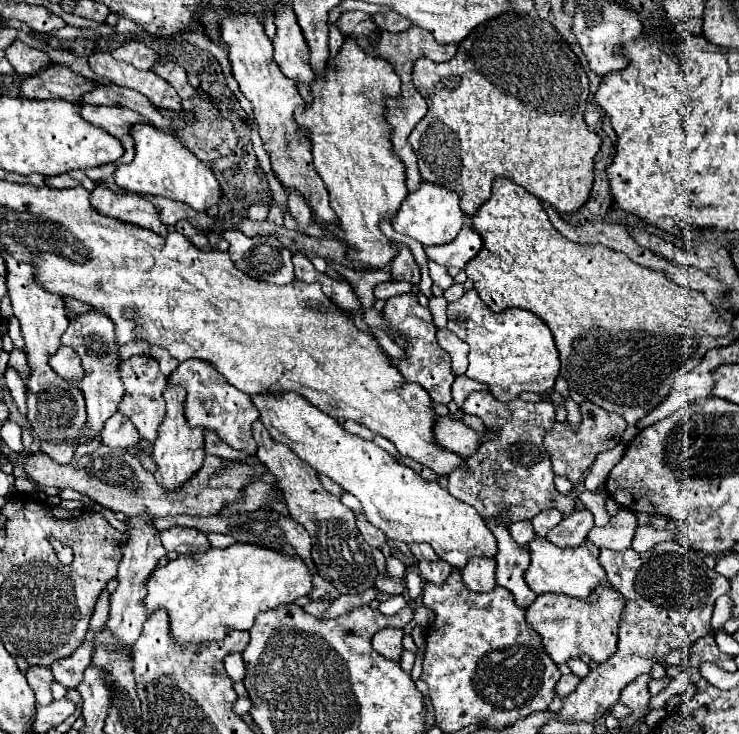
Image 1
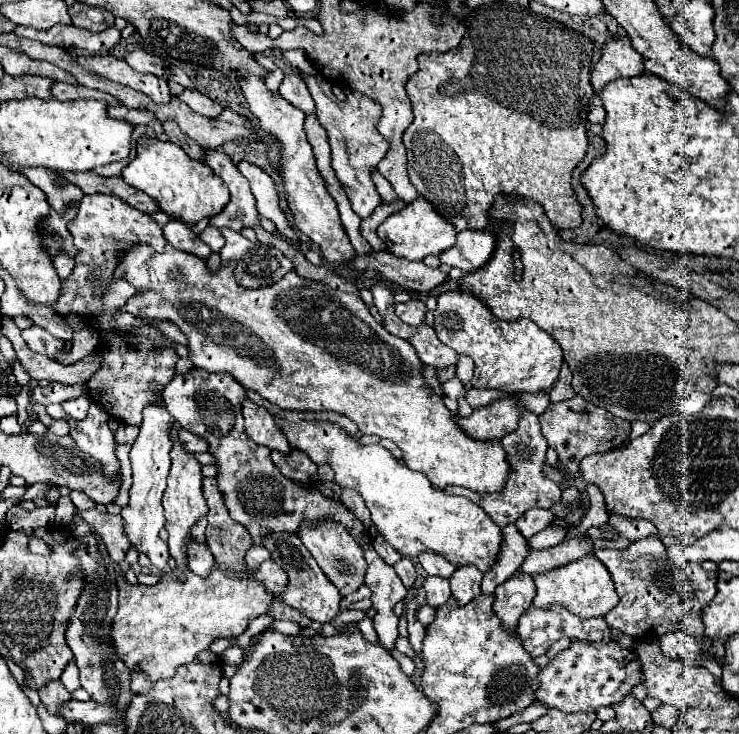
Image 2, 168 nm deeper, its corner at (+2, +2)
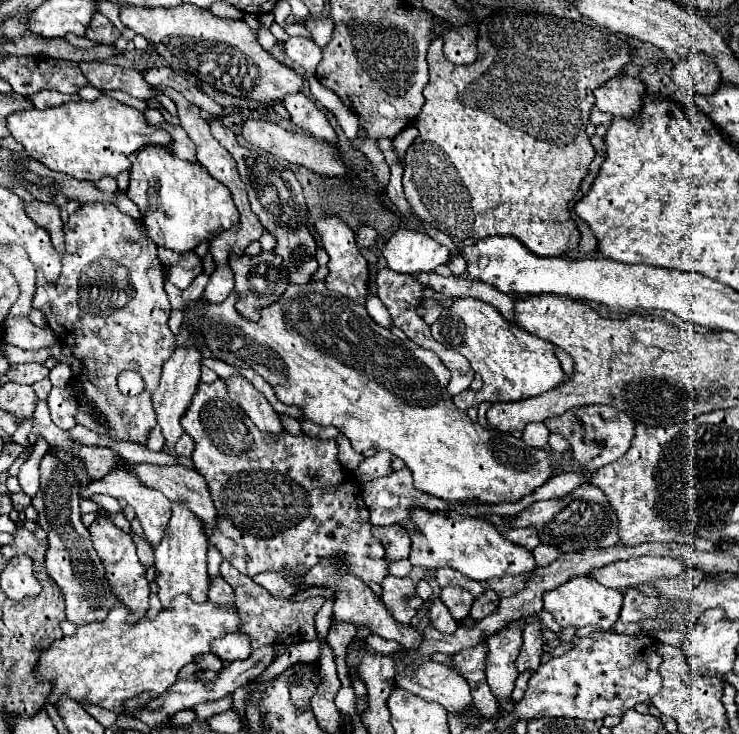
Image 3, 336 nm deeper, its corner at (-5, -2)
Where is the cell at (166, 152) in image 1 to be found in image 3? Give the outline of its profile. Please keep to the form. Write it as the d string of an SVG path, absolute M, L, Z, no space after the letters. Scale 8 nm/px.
M145 146L131 156L131 182L127 196L145 214L149 238L165 248L187 252L203 240L213 240L223 230L237 226L239 212L225 184L213 178L201 164L179 160L165 146Z

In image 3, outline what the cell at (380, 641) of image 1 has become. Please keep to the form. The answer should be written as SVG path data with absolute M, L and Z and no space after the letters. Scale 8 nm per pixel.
M221 378L213 384L199 382L189 408L181 418L181 426L195 440L191 458L195 470L205 474L217 508L217 526L205 530L209 544L215 544L223 558L241 574L255 576L261 572L281 570L295 582L293 576L313 568L321 556L337 556L365 582L381 584L389 576L385 548L371 534L369 512L361 500L361 486L353 474L345 474L337 460L337 442L311 438L307 434L291 436L287 432L271 444L265 442L249 416L239 410L235 400L229 398L227 382Z

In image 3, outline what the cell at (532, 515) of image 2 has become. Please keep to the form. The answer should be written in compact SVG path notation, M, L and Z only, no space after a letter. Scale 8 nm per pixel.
M511 528L511 530L505 532L505 536L507 536L511 542L521 544L521 546L527 548L527 550L533 550L535 546L541 544L535 528Z

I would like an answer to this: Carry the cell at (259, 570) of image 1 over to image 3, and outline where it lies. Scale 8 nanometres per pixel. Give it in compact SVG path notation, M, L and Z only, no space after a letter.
M179 594L175 600L171 600L171 608L161 608L157 618L141 618L135 624L129 624L131 610L125 604L115 604L103 622L93 622L87 626L77 628L75 636L65 636L57 640L53 646L49 646L49 652L45 652L39 660L39 674L41 678L49 678L53 682L53 692L49 696L51 704L57 704L57 700L63 694L69 694L73 700L81 702L87 700L91 704L103 706L113 712L121 712L121 704L127 698L139 696L141 692L149 692L151 696L163 694L171 684L175 684L177 672L185 666L195 662L197 656L211 652L211 642L215 638L233 634L241 626L241 616L237 608L225 608L217 606L211 600L207 602L193 602L187 594Z

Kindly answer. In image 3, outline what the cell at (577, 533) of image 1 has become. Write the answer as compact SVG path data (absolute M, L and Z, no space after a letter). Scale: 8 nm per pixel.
M411 506L409 520L413 524L413 530L407 530L413 542L411 554L409 554L409 560L413 566L421 566L427 570L437 570L441 566L447 566L479 582L485 582L495 576L527 574L535 568L533 552L507 540L485 518L465 516L461 520L453 520L451 516L445 516L443 512L427 510L425 506Z

